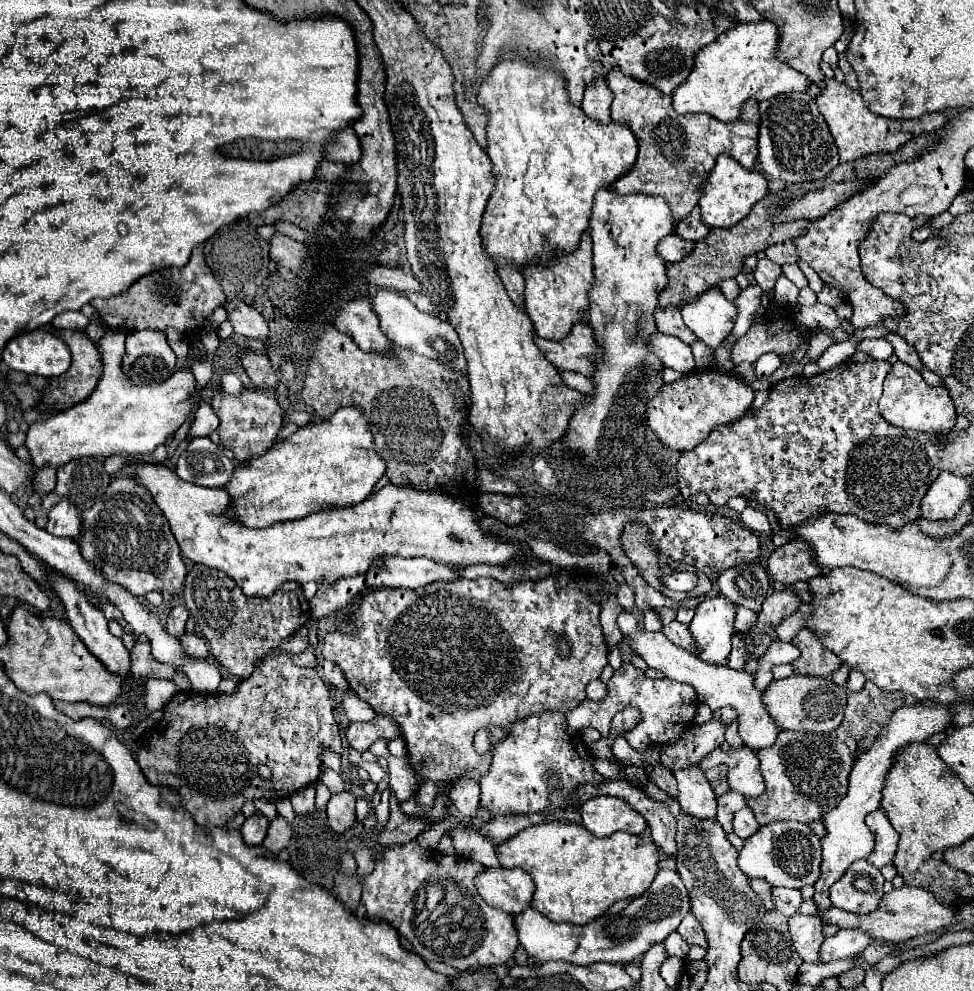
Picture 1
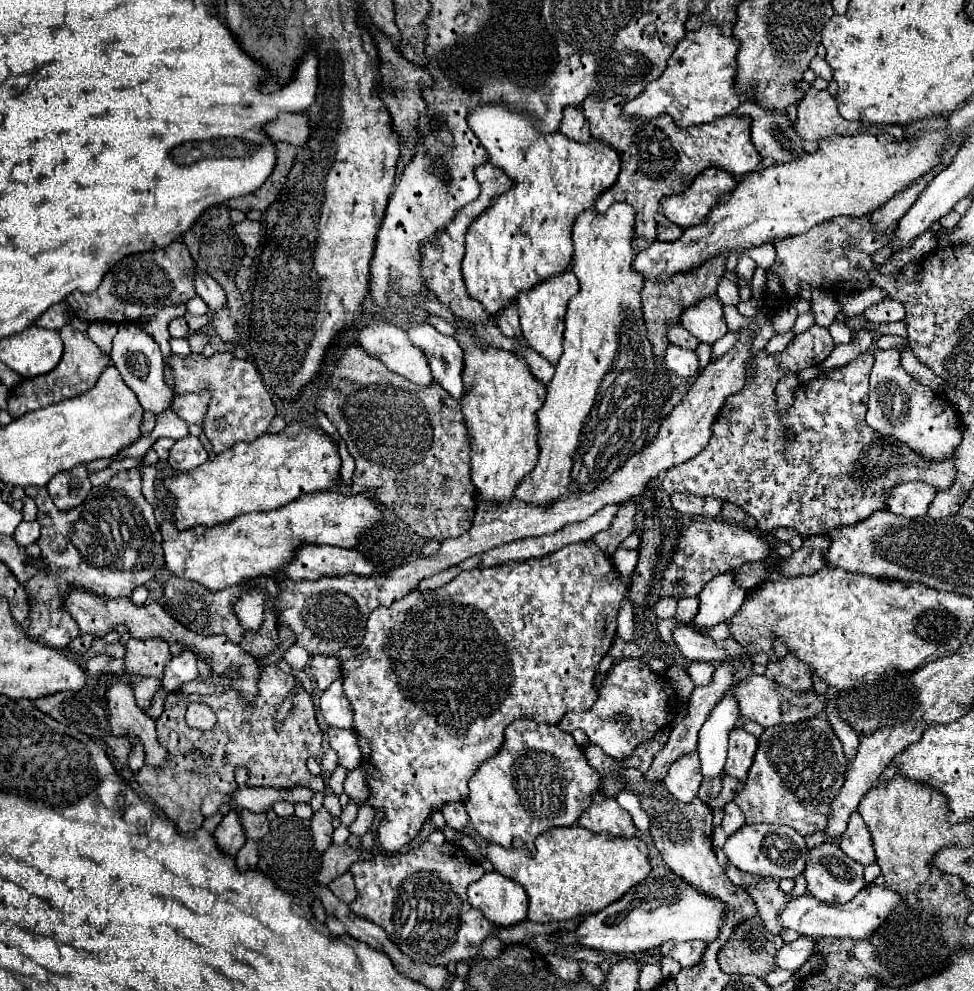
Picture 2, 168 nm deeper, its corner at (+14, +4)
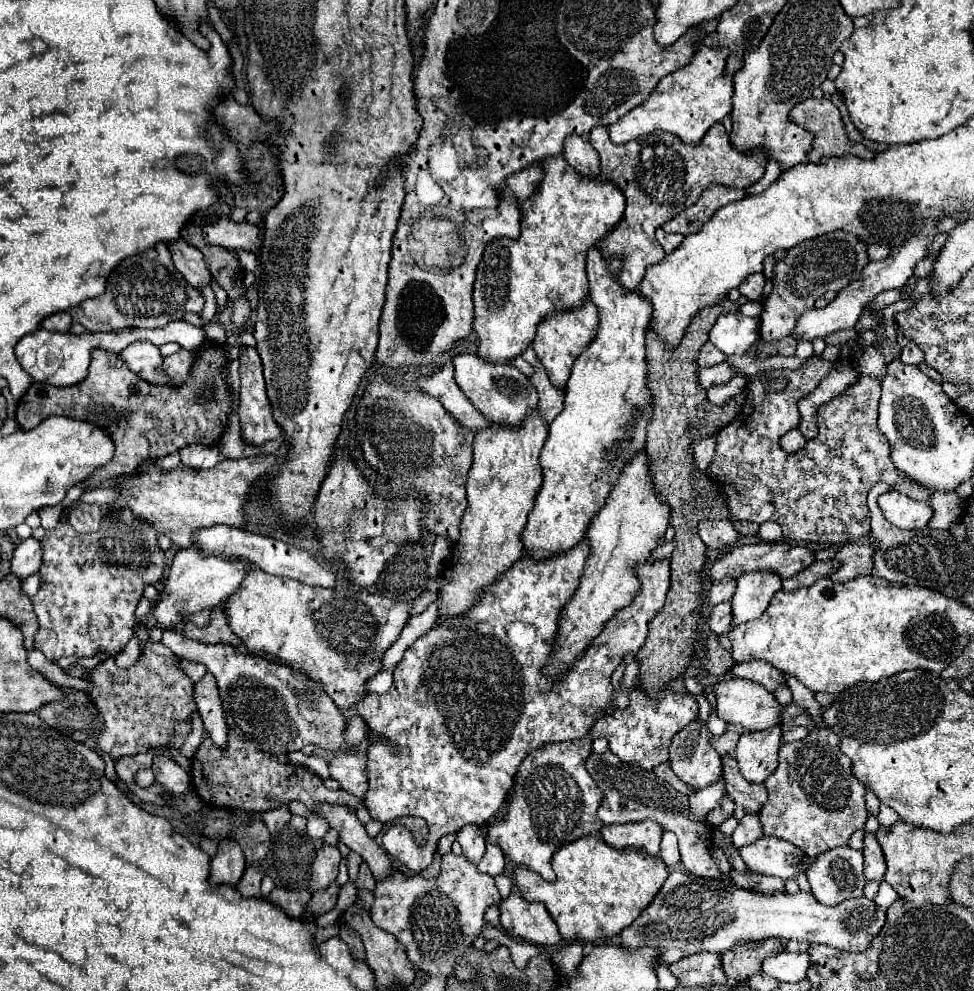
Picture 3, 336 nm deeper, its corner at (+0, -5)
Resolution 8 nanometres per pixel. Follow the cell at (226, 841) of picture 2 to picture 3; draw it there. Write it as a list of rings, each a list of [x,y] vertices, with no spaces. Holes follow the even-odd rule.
[[[223,839],[217,845],[217,855],[211,861],[209,871],[209,883],[211,885],[235,885],[245,871],[245,857],[241,847],[231,841]]]

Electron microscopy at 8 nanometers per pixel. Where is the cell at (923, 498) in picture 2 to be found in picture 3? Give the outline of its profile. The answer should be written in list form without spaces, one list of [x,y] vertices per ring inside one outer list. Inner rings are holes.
[[[887,491],[879,495],[877,505],[883,511],[885,519],[901,529],[923,529],[933,517],[927,503],[919,503],[897,491]]]

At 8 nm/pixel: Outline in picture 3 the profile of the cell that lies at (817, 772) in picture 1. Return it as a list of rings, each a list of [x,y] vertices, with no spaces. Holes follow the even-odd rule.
[[[825,725],[813,729],[803,741],[785,743],[779,749],[779,767],[777,771],[765,781],[769,799],[759,811],[759,819],[763,825],[765,835],[773,835],[777,839],[789,841],[799,847],[809,859],[819,857],[823,851],[845,847],[847,839],[857,831],[863,829],[867,821],[865,811],[865,787],[851,775],[851,761],[839,751],[837,735],[831,733]]]

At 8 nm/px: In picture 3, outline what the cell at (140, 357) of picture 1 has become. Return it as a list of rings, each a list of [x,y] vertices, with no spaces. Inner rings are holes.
[[[135,341],[121,351],[127,367],[151,385],[173,385],[167,375],[163,375],[163,357],[159,349],[149,341]]]

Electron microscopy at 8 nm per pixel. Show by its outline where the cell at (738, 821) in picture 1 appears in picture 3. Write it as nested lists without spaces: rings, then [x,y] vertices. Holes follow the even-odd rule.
[[[745,815],[741,821],[739,821],[739,827],[733,831],[733,843],[737,847],[743,847],[743,845],[749,845],[749,843],[755,843],[759,837],[763,837],[763,827],[759,823],[759,817],[757,815]]]

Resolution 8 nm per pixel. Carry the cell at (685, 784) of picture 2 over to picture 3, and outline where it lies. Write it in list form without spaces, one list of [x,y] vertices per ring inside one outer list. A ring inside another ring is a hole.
[[[693,721],[683,727],[669,745],[669,765],[687,785],[703,789],[721,779],[721,755],[711,747],[711,731]]]

